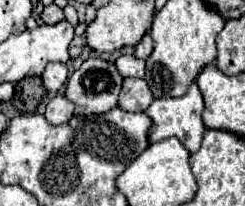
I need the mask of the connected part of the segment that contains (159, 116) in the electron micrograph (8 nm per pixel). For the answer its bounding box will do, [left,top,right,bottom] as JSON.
[146,83,206,153]

